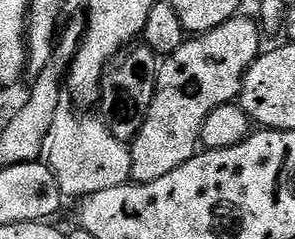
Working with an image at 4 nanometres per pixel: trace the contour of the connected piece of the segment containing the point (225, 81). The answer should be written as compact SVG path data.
M243 16L230 17L213 31L192 36L160 64L157 91L149 115L145 115L141 131L129 145L130 180L134 184L153 183L189 163L200 148L199 132L207 116L217 107L232 104L238 98L243 75L261 52L260 26L254 16Z

